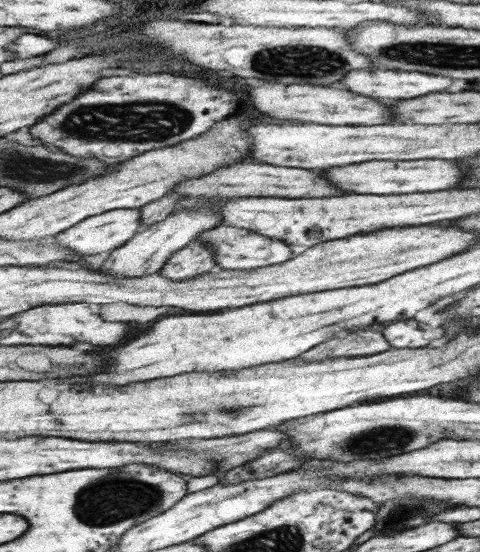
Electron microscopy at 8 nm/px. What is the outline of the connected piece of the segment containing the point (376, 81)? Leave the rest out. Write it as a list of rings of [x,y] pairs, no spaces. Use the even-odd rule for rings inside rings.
[[[357,69],[345,79],[351,91],[381,99],[415,99],[429,93],[443,93],[451,87],[450,77],[419,71]]]

